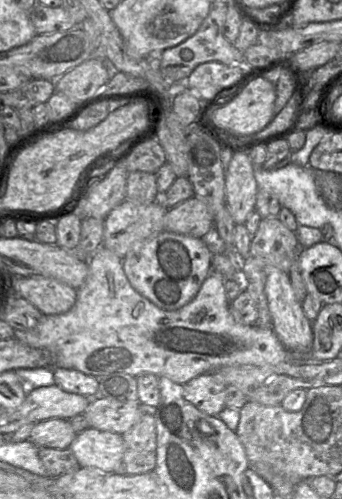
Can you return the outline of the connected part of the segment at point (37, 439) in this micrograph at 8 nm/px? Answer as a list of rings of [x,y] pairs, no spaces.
[[[53,418],[35,423],[29,440],[38,448],[67,449],[76,435],[67,419]]]

